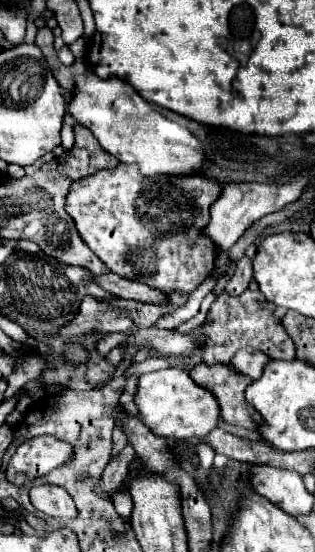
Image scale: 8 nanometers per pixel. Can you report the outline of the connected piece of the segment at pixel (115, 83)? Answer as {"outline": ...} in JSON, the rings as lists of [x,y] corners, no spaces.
{"outline":[[[91,74],[91,78],[89,76],[75,76],[73,78],[73,90],[71,90],[69,104],[67,104],[67,114],[77,124],[81,124],[87,130],[91,130],[93,138],[101,144],[101,148],[105,152],[115,156],[119,162],[139,164],[139,170],[145,176],[189,174],[189,172],[197,172],[199,166],[205,162],[205,154],[203,154],[201,142],[185,126],[181,126],[179,122],[169,122],[167,118],[163,118],[149,102],[145,102],[127,82],[123,82],[117,76],[111,76],[107,80],[101,80],[95,74]]]}

